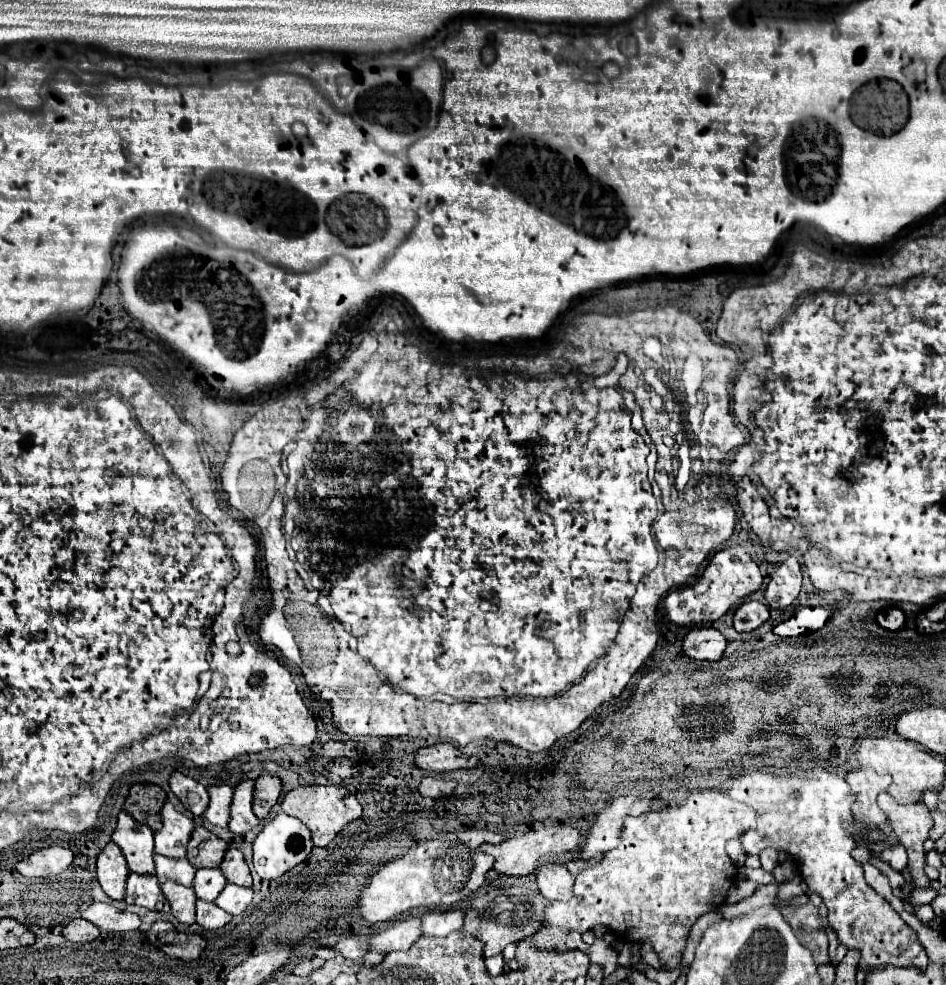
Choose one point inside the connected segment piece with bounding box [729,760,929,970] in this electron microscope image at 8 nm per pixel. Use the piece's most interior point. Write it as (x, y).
(806, 811)

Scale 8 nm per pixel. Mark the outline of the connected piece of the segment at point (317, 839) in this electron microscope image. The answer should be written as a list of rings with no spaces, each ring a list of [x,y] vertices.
[[[299,786],[283,798],[281,808],[285,814],[299,818],[311,830],[315,846],[327,846],[327,840],[333,840],[347,824],[361,818],[361,804],[341,786]]]

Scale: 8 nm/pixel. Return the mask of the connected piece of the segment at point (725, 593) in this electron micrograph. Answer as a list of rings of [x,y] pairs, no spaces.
[[[741,546],[725,548],[717,552],[707,570],[703,572],[701,580],[695,582],[693,586],[673,590],[665,598],[665,612],[673,624],[677,626],[701,626],[705,622],[715,622],[719,620],[739,598],[745,598],[753,592],[757,592],[763,584],[763,576],[759,566],[753,562],[753,558],[745,552]]]

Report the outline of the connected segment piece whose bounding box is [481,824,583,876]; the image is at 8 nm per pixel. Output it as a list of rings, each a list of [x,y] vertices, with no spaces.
[[[557,824],[557,826],[549,826],[549,828],[543,828],[543,830],[531,830],[523,836],[517,836],[517,838],[511,838],[511,840],[505,840],[501,844],[483,844],[481,850],[495,856],[495,864],[493,864],[493,870],[497,870],[499,874],[509,874],[509,876],[527,876],[535,870],[535,864],[541,856],[547,856],[549,852],[555,852],[555,854],[561,854],[561,852],[569,852],[573,848],[579,846],[581,842],[581,832],[577,828],[571,828],[571,826],[563,826],[563,824]]]

